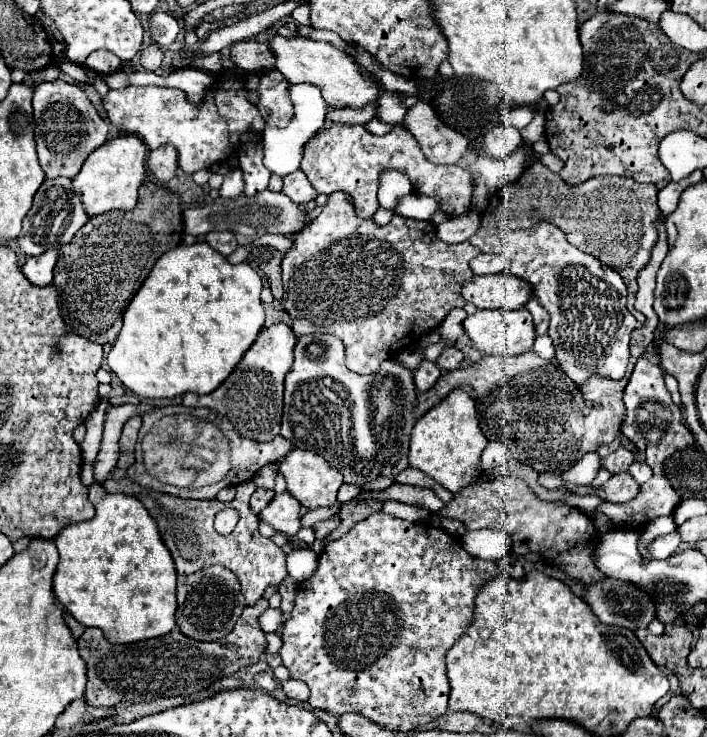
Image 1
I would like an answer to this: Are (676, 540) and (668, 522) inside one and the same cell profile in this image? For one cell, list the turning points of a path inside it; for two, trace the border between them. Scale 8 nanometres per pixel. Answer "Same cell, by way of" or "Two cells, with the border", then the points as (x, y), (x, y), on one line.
Two cells, with the border (655, 560), (655, 557), (650, 553), (649, 550), (651, 542), (654, 542), (655, 538), (658, 538), (659, 536), (677, 530)

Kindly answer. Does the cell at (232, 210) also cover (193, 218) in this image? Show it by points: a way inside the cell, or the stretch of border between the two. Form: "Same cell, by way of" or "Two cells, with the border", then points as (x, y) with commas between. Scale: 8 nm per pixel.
Same cell, by way of (212, 210)

